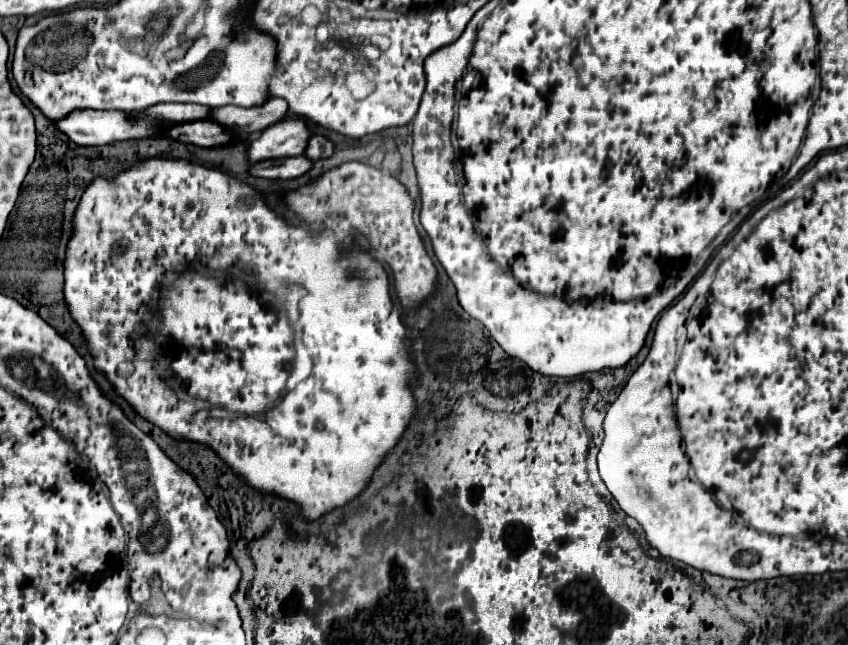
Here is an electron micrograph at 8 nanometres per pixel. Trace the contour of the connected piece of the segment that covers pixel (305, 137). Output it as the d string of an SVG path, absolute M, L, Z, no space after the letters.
M285 119L265 129L261 137L249 145L249 159L257 163L265 159L303 155L309 139L311 131L303 119Z

